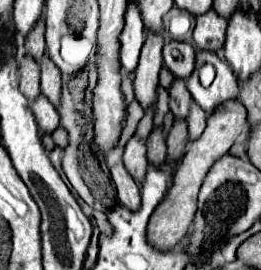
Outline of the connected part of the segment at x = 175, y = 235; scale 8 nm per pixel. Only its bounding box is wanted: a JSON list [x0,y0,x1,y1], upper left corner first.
[147,99,245,251]

